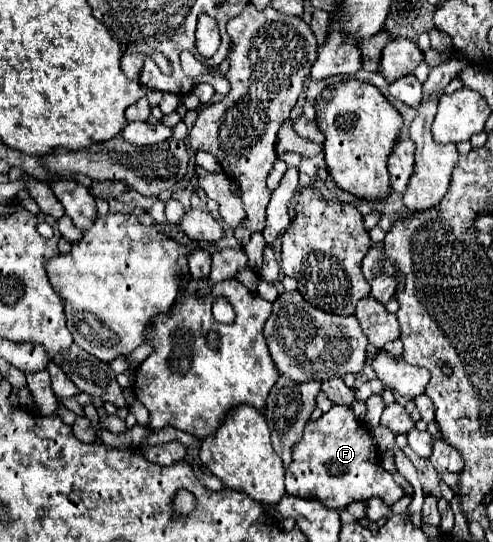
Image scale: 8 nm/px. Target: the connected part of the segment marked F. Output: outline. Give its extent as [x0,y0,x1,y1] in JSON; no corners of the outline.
[286,406,404,510]

